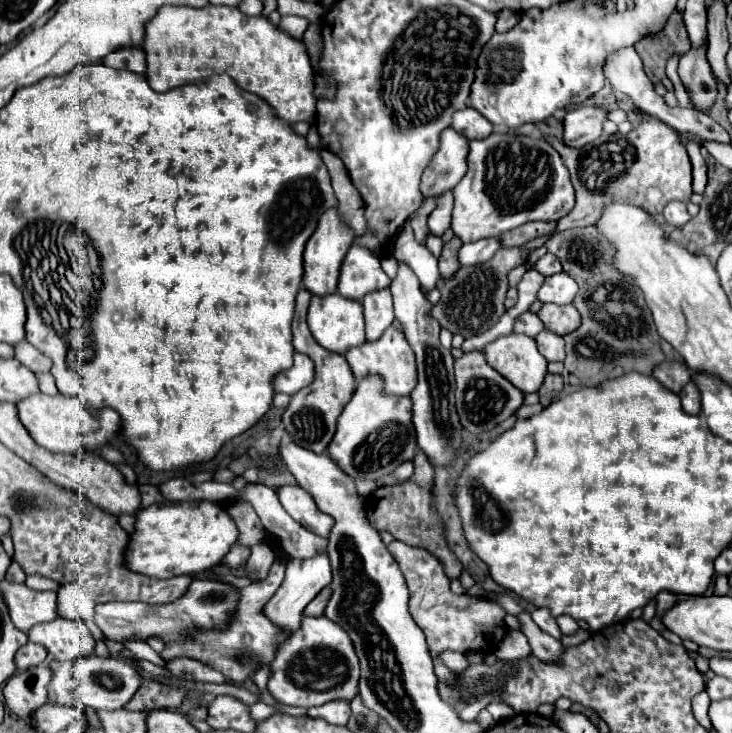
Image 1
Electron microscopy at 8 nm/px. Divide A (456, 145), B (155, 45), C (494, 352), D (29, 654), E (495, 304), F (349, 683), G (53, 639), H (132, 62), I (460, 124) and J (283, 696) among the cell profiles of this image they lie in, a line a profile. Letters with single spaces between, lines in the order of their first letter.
A
B
C
D
E
F J
G
H
I

